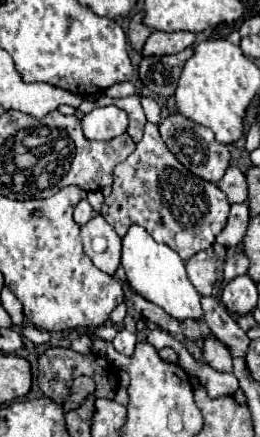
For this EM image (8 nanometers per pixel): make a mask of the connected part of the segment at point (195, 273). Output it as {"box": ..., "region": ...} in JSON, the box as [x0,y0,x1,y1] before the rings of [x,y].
{"box":[185,244,225,296],"region":[[[215,244],[203,252],[197,252],[185,262],[191,284],[203,296],[215,296],[223,288],[223,262],[225,248]]]}

